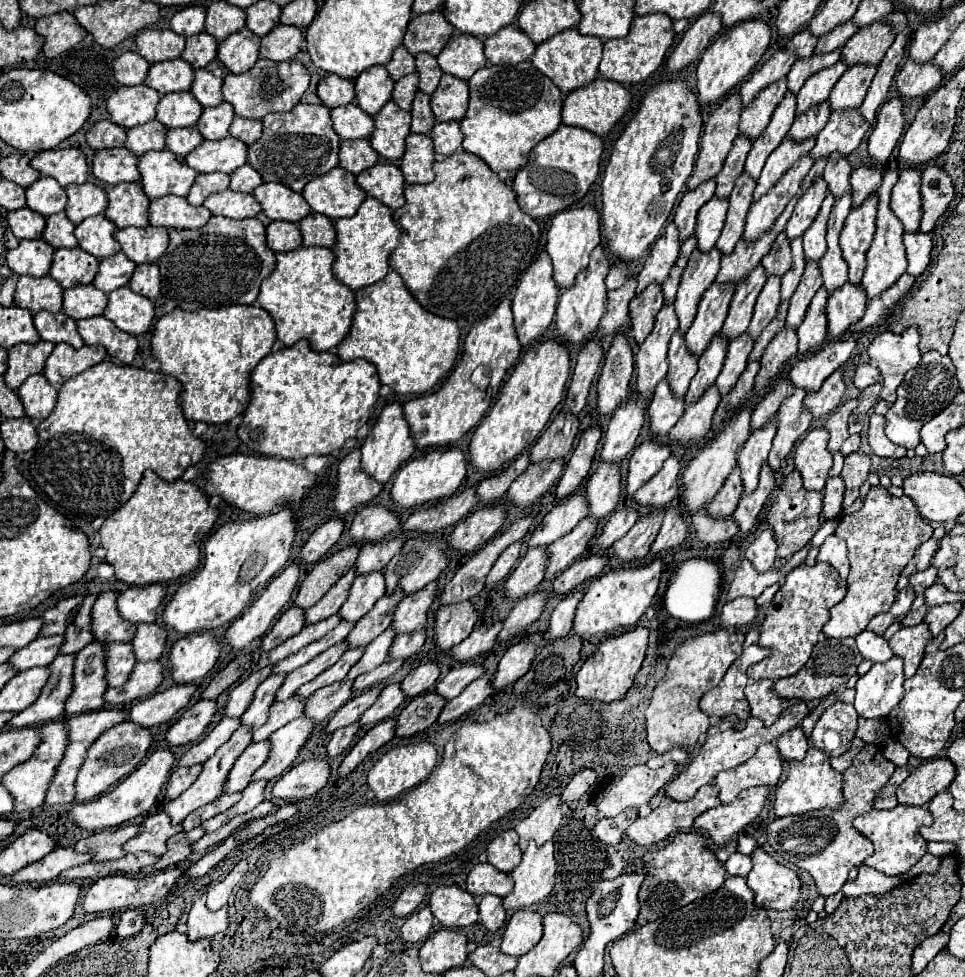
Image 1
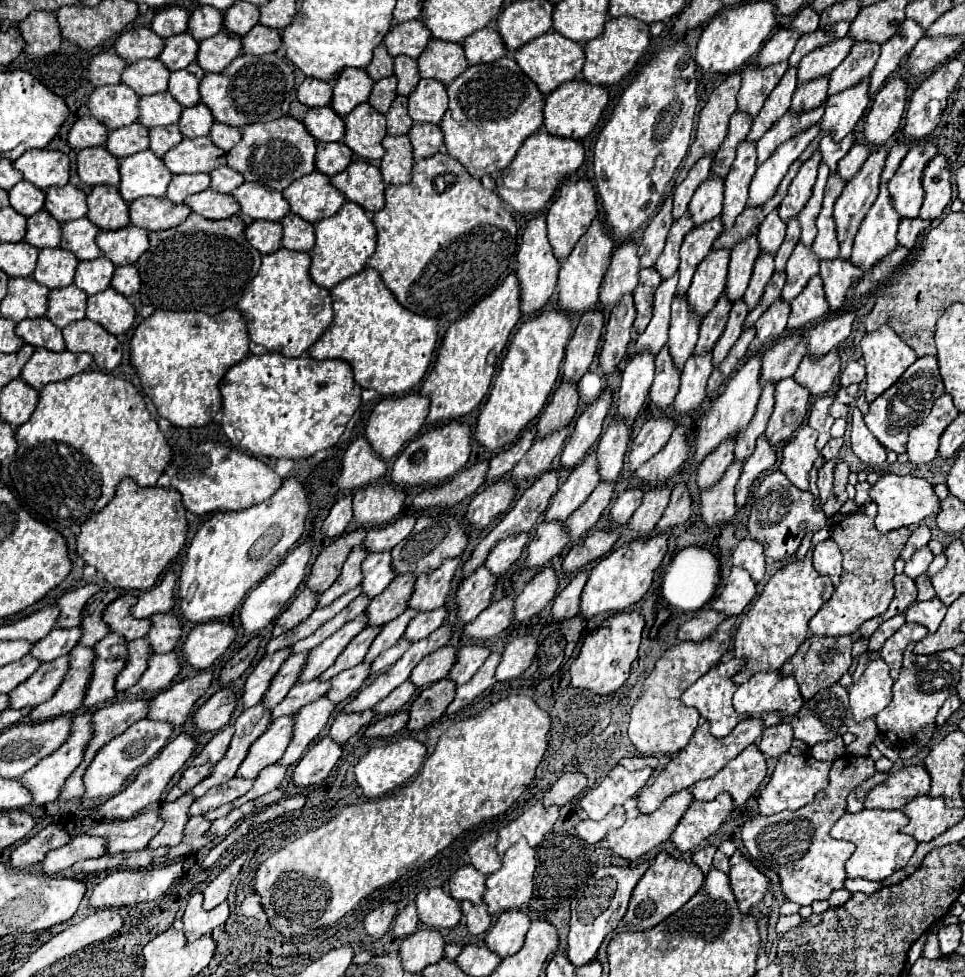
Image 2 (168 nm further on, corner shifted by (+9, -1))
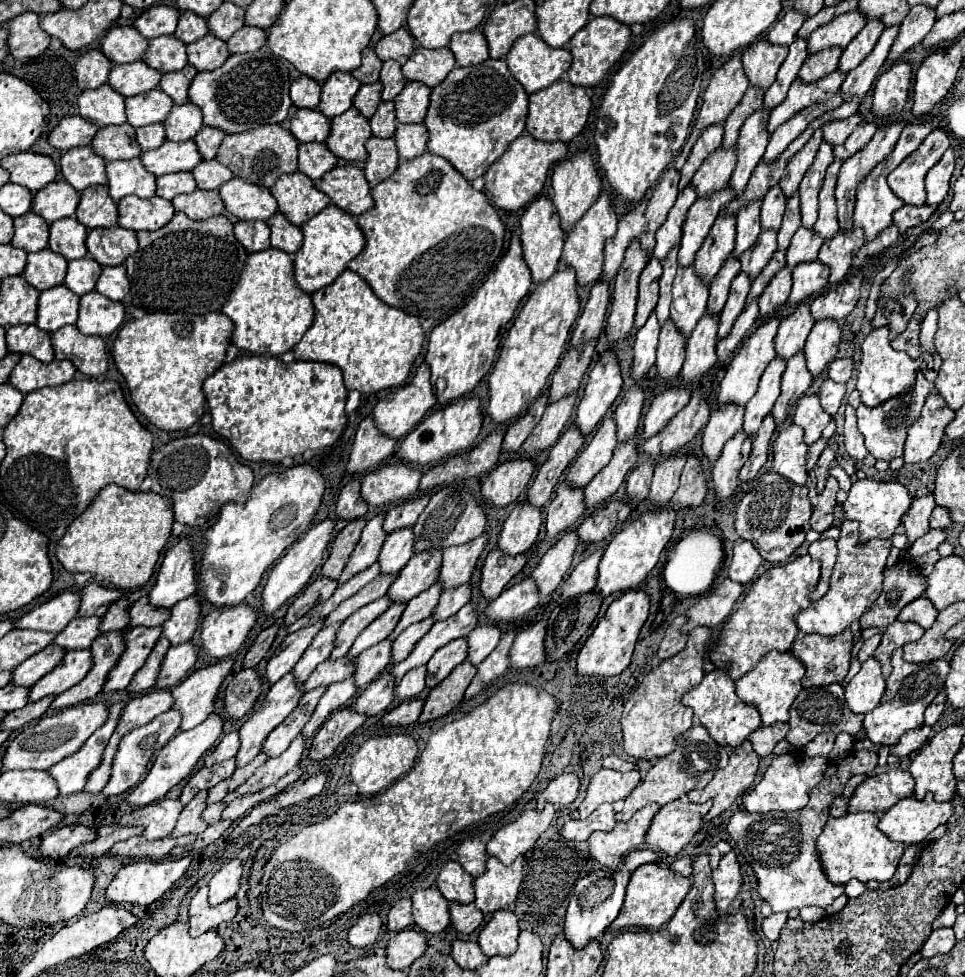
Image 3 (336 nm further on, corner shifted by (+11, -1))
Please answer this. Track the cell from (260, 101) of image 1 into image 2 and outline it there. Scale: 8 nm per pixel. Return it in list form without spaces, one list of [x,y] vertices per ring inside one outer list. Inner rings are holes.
[[[275,53],[259,57],[239,55],[233,63],[225,67],[225,71],[205,73],[199,85],[199,93],[201,93],[201,103],[205,103],[211,109],[213,119],[217,123],[243,127],[247,123],[273,121],[287,115],[293,85],[295,77],[291,67]]]

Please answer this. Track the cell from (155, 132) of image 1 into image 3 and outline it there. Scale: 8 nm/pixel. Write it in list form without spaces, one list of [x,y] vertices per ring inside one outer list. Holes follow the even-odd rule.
[[[129,123],[101,127],[91,147],[105,161],[133,159],[141,155],[141,147],[135,139],[135,129]]]

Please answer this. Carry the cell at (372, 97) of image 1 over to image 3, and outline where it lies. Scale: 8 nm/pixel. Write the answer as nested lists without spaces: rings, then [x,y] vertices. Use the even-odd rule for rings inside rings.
[[[335,71],[323,85],[323,93],[321,93],[321,103],[319,103],[319,111],[325,113],[327,117],[337,117],[341,113],[345,113],[351,105],[353,99],[359,91],[361,83],[345,71]]]

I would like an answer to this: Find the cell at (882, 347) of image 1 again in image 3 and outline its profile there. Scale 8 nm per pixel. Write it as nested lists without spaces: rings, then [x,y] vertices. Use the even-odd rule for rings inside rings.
[[[887,327],[873,329],[865,337],[865,341],[861,345],[861,351],[863,351],[863,355],[861,355],[861,363],[857,367],[857,371],[859,371],[857,391],[861,393],[861,401],[867,407],[881,405],[889,397],[905,393],[907,389],[913,387],[915,377],[917,377],[917,369],[919,369],[921,361],[913,361],[905,351],[895,351],[891,347],[891,343],[889,343],[889,329]]]

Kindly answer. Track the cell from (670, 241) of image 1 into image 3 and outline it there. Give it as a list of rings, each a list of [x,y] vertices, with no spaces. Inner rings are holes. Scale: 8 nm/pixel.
[[[669,167],[667,173],[663,173],[661,181],[657,183],[657,187],[651,193],[651,199],[649,199],[649,205],[645,211],[647,229],[645,229],[643,237],[639,239],[647,253],[653,253],[655,231],[659,229],[659,225],[663,225],[663,221],[667,219],[667,213],[671,211],[671,205],[675,205],[675,201],[677,201],[677,183],[679,183],[679,171]]]

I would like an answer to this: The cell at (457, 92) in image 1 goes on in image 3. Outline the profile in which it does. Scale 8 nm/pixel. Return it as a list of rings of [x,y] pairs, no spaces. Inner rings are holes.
[[[409,81],[395,97],[395,113],[399,123],[423,123],[431,103],[431,87],[419,81]]]

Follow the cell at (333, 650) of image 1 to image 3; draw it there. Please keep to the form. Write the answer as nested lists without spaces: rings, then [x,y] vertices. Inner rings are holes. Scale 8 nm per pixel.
[[[381,597],[381,599],[377,599],[377,601],[373,601],[373,603],[365,605],[365,607],[361,607],[359,611],[355,611],[351,617],[347,617],[347,619],[341,623],[341,627],[337,629],[337,633],[335,633],[335,647],[333,647],[331,655],[329,655],[329,659],[331,659],[331,661],[337,661],[337,659],[345,657],[345,653],[351,649],[355,637],[357,637],[371,621],[375,621],[389,605],[391,605],[391,601],[389,601],[387,597]]]

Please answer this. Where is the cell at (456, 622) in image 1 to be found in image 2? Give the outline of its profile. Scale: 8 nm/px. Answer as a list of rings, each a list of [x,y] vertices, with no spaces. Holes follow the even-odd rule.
[[[485,565],[477,567],[469,577],[465,577],[465,581],[457,591],[457,605],[459,605],[457,615],[461,623],[469,623],[483,609],[489,607],[495,585],[497,585],[497,575],[489,575],[489,569]]]

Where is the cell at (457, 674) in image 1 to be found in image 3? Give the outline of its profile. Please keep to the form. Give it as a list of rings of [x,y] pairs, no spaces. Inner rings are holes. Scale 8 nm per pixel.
[[[477,625],[467,635],[467,643],[469,643],[467,659],[471,661],[471,665],[479,665],[497,647],[499,635],[501,633],[497,625]]]

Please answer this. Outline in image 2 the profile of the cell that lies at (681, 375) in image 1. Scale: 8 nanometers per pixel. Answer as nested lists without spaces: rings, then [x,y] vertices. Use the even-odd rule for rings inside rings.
[[[673,297],[671,305],[671,327],[669,327],[669,351],[679,369],[683,369],[687,357],[693,353],[697,337],[699,337],[699,323],[693,313],[689,313],[689,303],[685,297]]]

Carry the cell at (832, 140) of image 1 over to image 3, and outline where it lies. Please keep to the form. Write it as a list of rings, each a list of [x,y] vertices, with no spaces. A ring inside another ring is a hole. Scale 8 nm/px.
[[[897,25],[885,29],[881,33],[873,53],[857,69],[853,69],[845,77],[845,81],[843,81],[843,85],[839,89],[839,93],[843,95],[843,101],[851,101],[851,99],[863,101],[865,99],[867,91],[873,87],[873,83],[877,79],[877,73],[881,71],[881,67],[883,67],[883,63],[887,59],[887,53],[889,53],[895,37],[897,37]]]

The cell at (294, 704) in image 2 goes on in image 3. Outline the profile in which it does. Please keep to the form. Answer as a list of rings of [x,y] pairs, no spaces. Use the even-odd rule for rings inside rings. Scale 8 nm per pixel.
[[[345,657],[339,661],[323,661],[309,675],[309,679],[305,683],[301,683],[301,691],[307,693],[315,687],[329,687],[337,681],[345,681],[347,677],[351,677],[351,665],[353,665],[353,661],[347,661]]]

